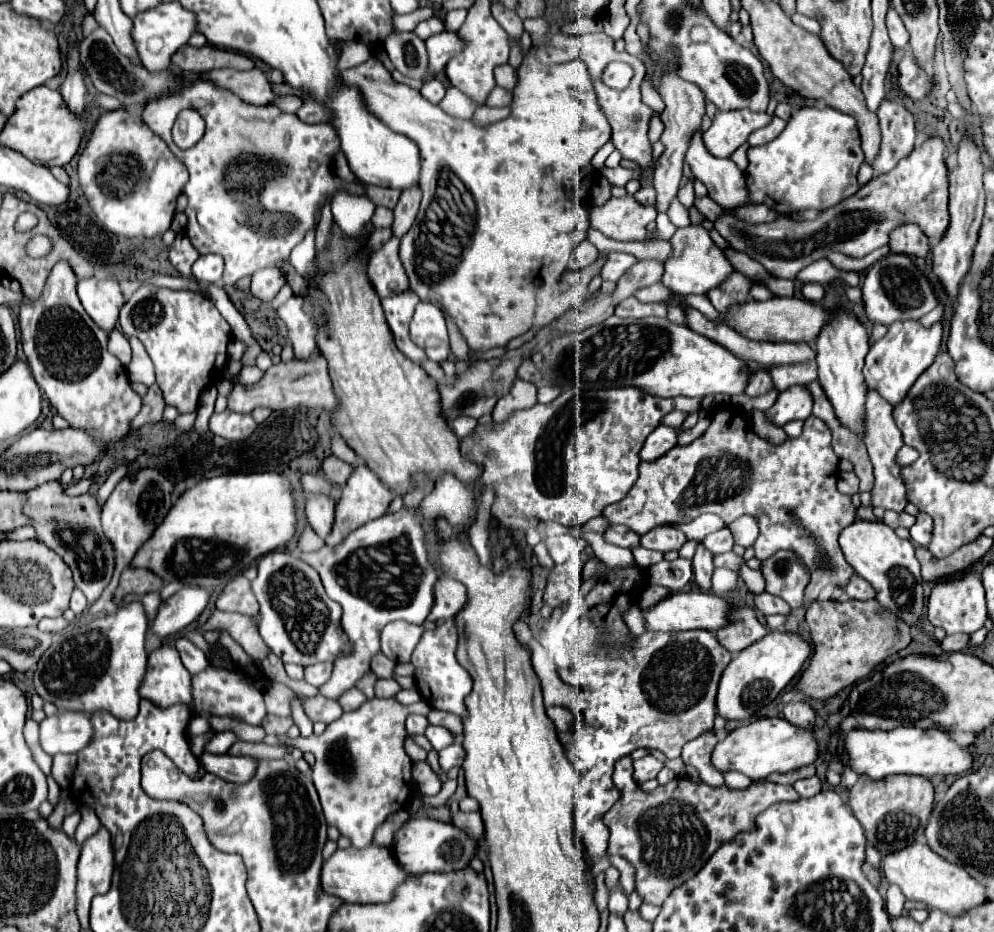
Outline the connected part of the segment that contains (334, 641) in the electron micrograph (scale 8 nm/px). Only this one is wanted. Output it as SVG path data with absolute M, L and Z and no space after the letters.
M270 552L258 562L258 576L252 580L254 596L260 604L260 624L258 632L270 650L282 658L282 662L310 666L316 662L334 660L338 654L348 652L348 638L340 626L340 606L330 600L324 592L322 580L314 568L290 552Z

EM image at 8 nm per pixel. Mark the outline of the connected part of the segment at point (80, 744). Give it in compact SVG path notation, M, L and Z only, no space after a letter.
M58 710L54 716L48 716L40 722L40 744L42 748L54 756L56 752L60 754L78 754L80 750L84 750L90 742L94 740L94 726L92 726L92 720L90 720L90 714L86 712L74 712L74 710Z

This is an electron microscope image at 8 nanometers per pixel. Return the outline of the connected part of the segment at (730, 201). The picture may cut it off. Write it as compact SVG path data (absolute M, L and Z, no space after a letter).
M702 130L692 134L684 160L692 168L696 180L706 184L710 198L718 200L722 208L738 208L750 204L744 172L738 170L732 160L712 156L702 142Z

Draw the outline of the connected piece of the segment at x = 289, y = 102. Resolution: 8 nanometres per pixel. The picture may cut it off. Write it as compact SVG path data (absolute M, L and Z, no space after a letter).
M282 96L282 100L278 100L278 108L280 110L284 110L284 112L290 112L290 114L296 114L298 112L298 108L304 104L304 100L300 98L298 100L298 96Z

